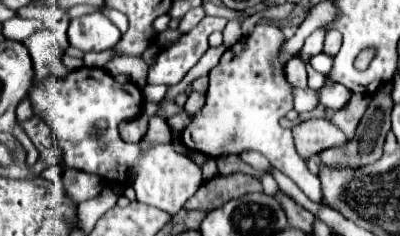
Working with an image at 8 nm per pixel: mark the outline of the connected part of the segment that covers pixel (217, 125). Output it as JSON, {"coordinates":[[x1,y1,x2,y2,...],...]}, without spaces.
{"coordinates":[[256,25,250,35,226,49,220,63,210,71,204,107,192,115,192,121,182,135,188,135,194,143,194,147,186,145,188,149,208,157,240,155,248,149,258,151,272,167,288,175,310,201,322,205,320,179,306,169,304,159,296,153,292,131,280,125,280,119,294,107,292,85,286,79,284,63,280,59,284,41,284,33,276,25]]}

